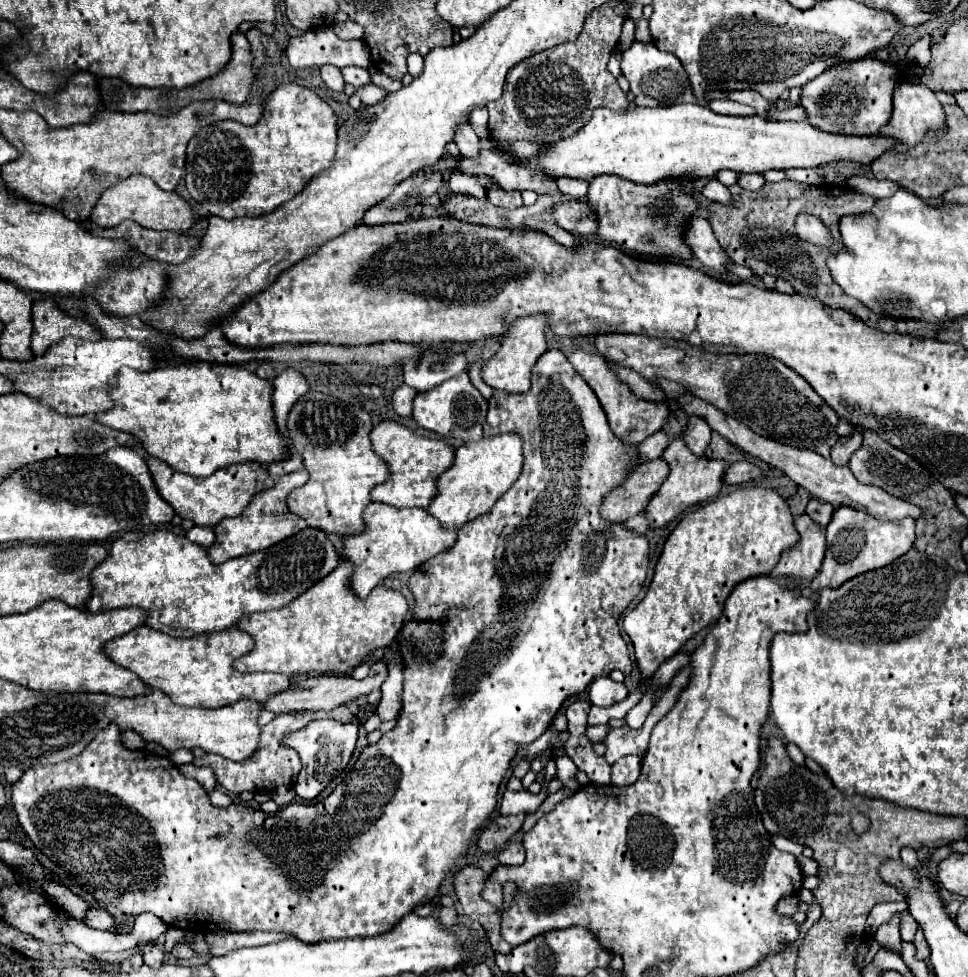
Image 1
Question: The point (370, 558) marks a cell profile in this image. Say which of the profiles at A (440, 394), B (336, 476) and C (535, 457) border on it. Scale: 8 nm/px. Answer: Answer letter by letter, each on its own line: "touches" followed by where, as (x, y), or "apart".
A: apart
B: touches (362, 521)
C: touches (437, 554)

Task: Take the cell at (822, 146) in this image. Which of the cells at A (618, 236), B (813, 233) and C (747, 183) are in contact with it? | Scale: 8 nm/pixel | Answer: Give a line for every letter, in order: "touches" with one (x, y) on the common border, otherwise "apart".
A: touches (640, 183)
B: apart
C: touches (752, 172)

